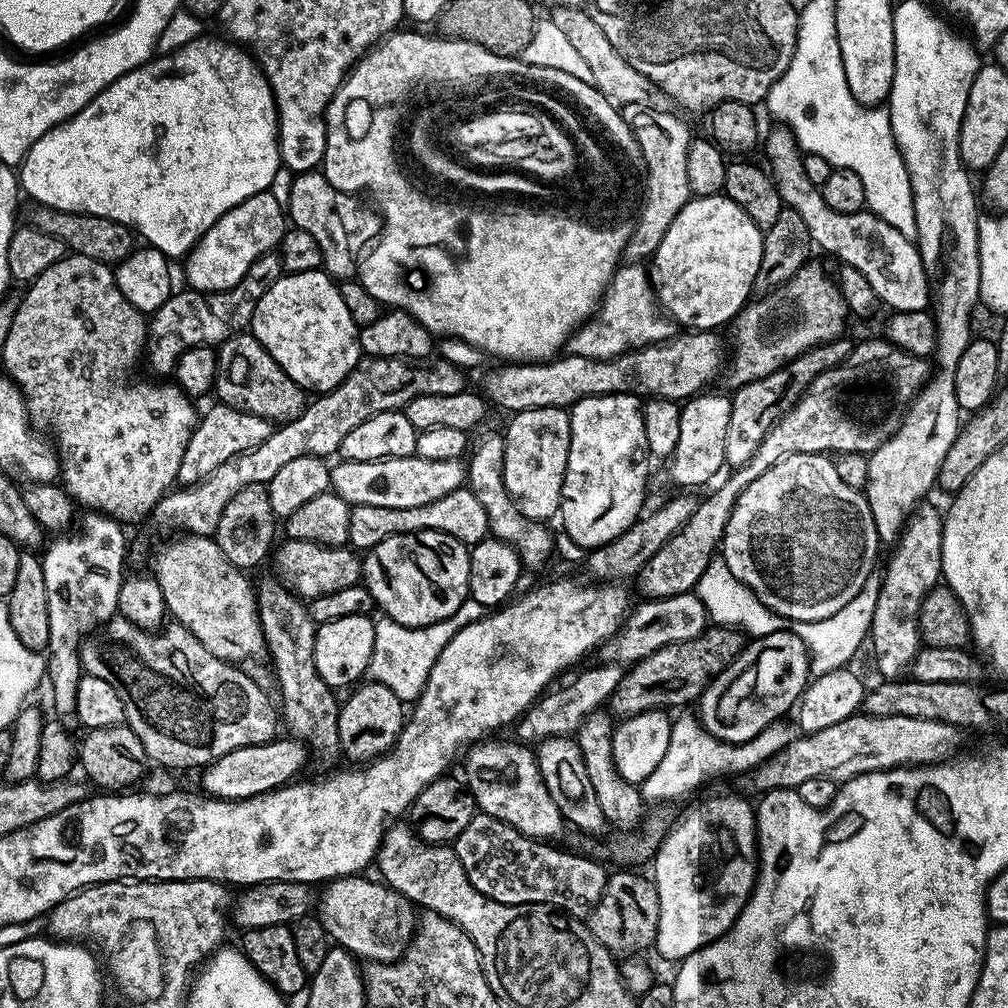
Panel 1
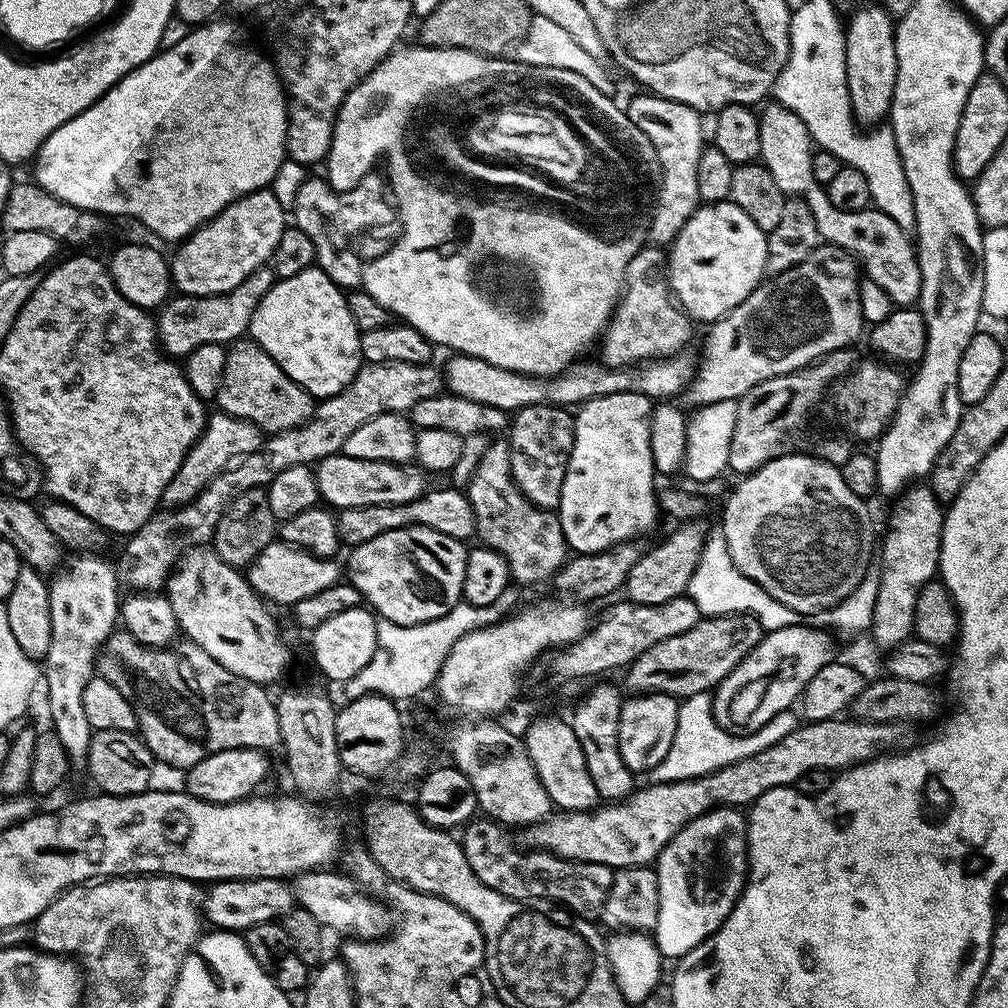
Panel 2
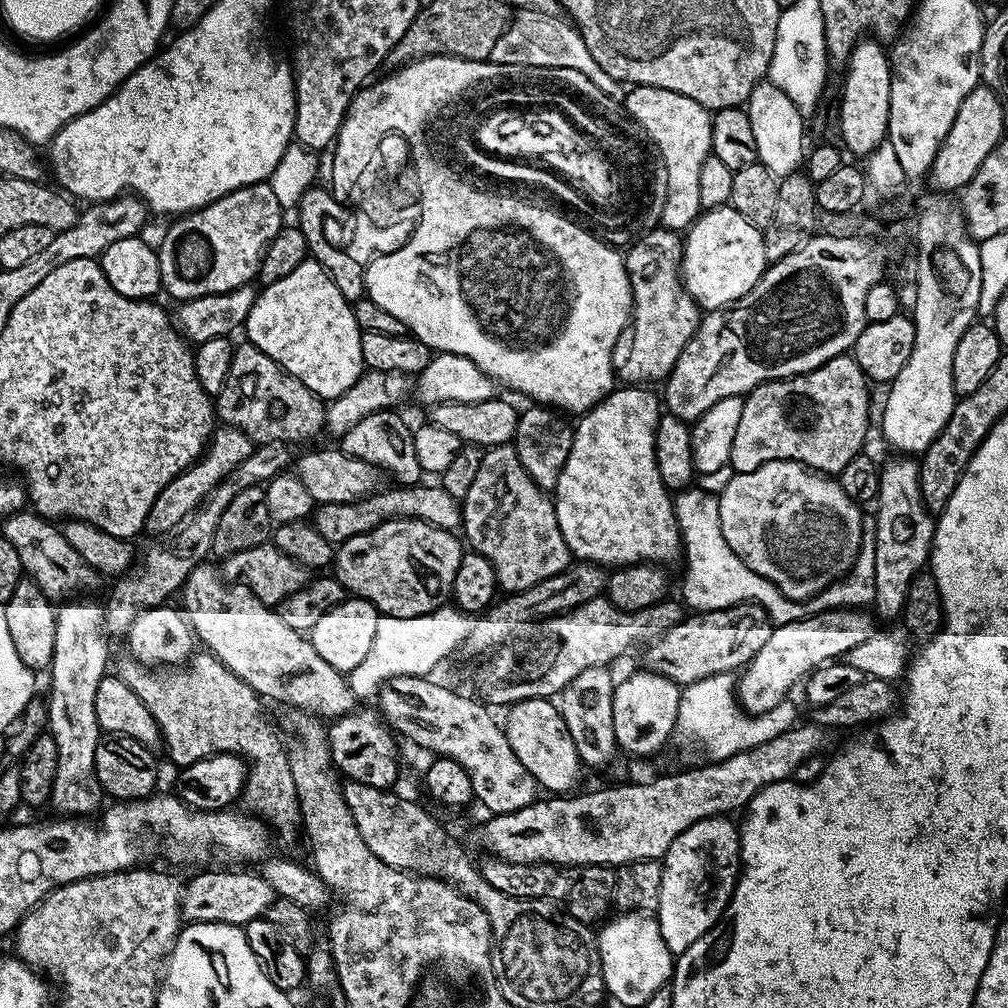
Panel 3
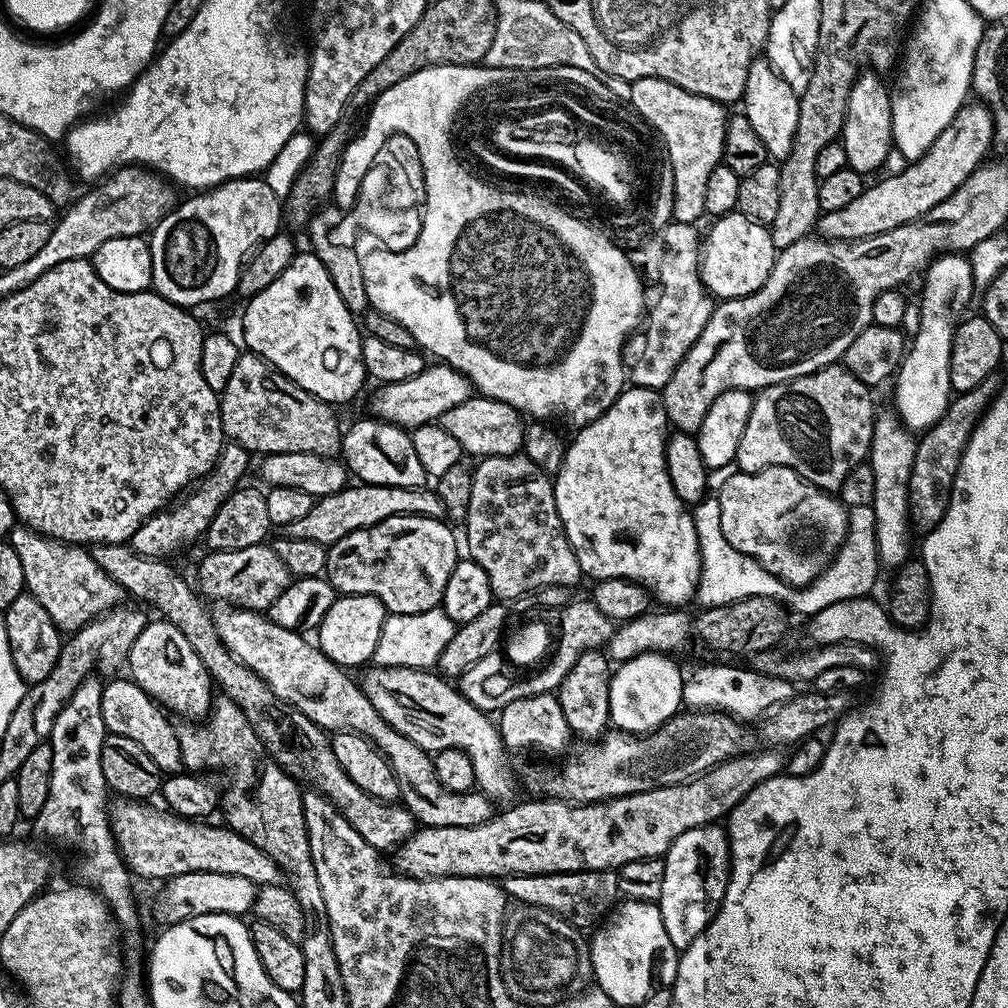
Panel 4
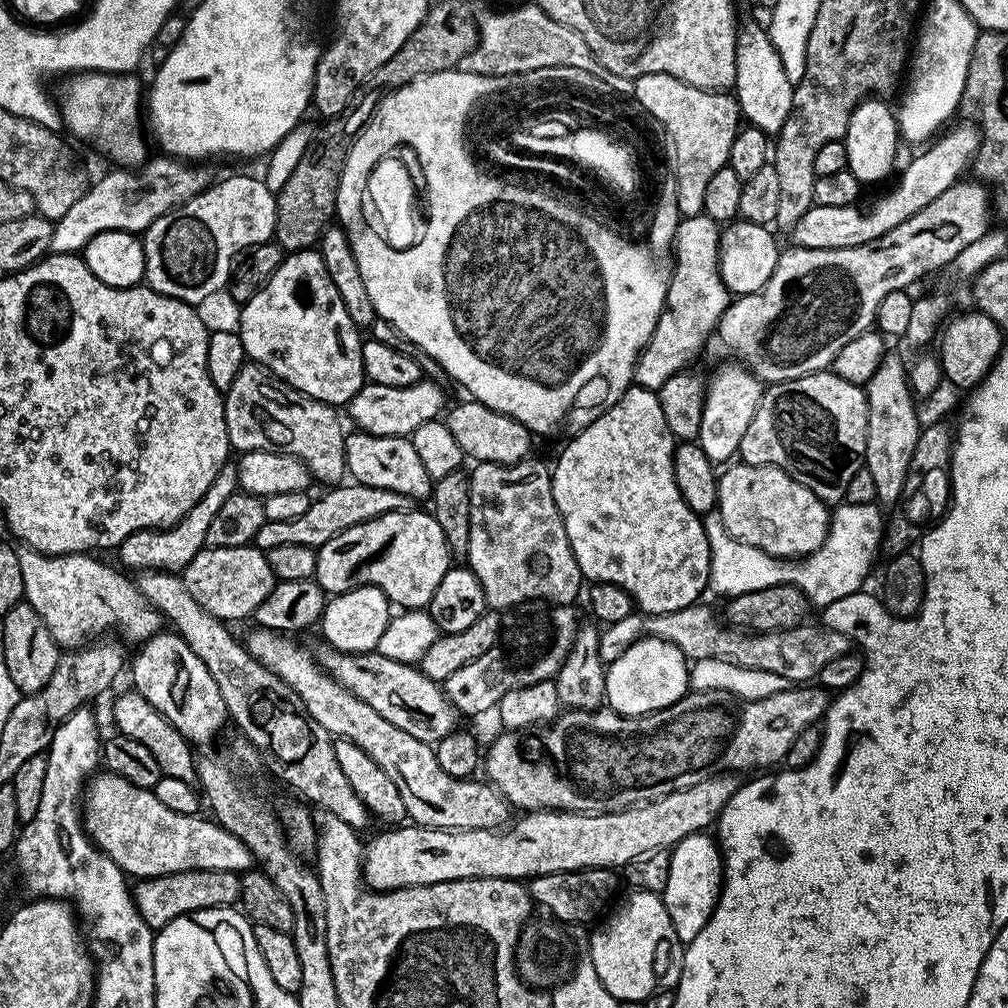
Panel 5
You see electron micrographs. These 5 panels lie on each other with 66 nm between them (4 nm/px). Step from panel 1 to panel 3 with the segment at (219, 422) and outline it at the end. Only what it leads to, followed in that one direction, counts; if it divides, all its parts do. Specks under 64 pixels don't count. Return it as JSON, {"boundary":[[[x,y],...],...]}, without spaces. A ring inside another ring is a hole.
{"boundary":[[[227,426],[217,427],[200,459],[192,467],[185,468],[179,476],[175,476],[158,494],[158,498],[146,518],[143,531],[152,532],[151,534],[163,534],[172,528],[177,528],[183,520],[188,519],[204,503],[218,478],[228,476],[230,470],[234,470],[237,464],[246,462],[246,458],[250,458],[253,447],[253,440],[242,430]]]}

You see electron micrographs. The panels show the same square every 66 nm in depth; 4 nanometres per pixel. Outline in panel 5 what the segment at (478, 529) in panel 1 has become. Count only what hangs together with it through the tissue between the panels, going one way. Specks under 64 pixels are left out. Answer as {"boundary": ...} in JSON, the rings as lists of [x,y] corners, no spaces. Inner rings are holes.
{"boundary":[[[341,482],[329,487],[325,496],[316,496],[310,510],[305,510],[294,522],[264,521],[262,530],[258,530],[255,547],[270,549],[274,546],[310,546],[320,549],[330,538],[342,534],[342,530],[350,530],[350,526],[358,526],[362,522],[370,522],[370,518],[378,518],[382,514],[402,512],[409,507],[407,496],[394,494],[394,490],[378,490],[378,486],[366,486],[355,482]]]}

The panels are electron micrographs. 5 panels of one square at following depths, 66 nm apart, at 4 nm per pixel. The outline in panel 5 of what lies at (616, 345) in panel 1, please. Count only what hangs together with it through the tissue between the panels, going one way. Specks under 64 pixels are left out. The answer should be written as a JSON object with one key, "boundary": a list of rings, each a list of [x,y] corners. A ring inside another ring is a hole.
{"boundary":[[[703,214],[698,216],[685,216],[680,221],[674,241],[674,257],[676,256],[676,268],[671,269],[668,282],[668,293],[664,299],[664,309],[656,323],[654,334],[650,342],[641,352],[636,361],[637,385],[653,390],[659,389],[663,383],[677,372],[685,371],[691,360],[700,352],[700,347],[708,340],[708,335],[717,331],[722,314],[727,310],[730,303],[728,287],[720,277],[720,233],[715,220]]]}

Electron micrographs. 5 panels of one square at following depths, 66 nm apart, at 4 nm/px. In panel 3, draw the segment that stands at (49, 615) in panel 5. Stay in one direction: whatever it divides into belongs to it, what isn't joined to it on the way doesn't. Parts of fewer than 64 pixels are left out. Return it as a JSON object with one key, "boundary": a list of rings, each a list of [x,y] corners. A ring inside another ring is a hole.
{"boundary":[[[31,510],[15,512],[8,520],[3,521],[2,535],[14,550],[18,550],[20,567],[27,579],[33,580],[53,602],[64,602],[76,598],[79,592],[88,592],[98,581],[98,574],[81,556],[76,553],[74,546],[66,542],[63,531],[53,521],[45,520]]]}

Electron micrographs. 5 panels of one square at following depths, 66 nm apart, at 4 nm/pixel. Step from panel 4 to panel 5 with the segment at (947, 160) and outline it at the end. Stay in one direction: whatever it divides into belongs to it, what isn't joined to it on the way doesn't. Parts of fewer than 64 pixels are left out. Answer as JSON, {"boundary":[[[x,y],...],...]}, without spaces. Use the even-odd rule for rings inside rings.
{"boundary":[[[971,122],[963,123],[953,123],[943,135],[933,139],[923,149],[925,152],[921,156],[914,157],[905,166],[900,181],[885,196],[878,197],[869,208],[860,208],[861,206],[856,204],[850,206],[813,204],[812,208],[806,210],[806,214],[802,214],[800,221],[790,229],[791,243],[797,248],[810,250],[853,248],[882,238],[882,234],[894,230],[894,226],[902,226],[902,222],[918,214],[922,206],[930,206],[934,198],[950,190],[950,186],[958,183],[961,177],[971,169],[972,161],[976,158],[976,151],[980,148],[980,129]]]}

